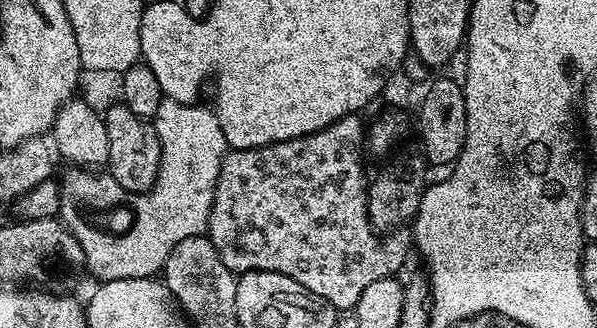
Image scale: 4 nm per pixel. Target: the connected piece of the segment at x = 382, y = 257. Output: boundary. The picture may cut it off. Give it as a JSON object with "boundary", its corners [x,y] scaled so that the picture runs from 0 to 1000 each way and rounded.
{"boundary":[[[603,351],[576,354],[554,384],[501,421],[439,451],[379,460],[357,595],[347,716],[374,811],[394,835],[466,829],[534,896],[566,945],[598,936],[608,884],[635,848],[665,841],[693,753],[683,692],[640,716],[618,674],[618,591],[611,537],[615,390]]]}

